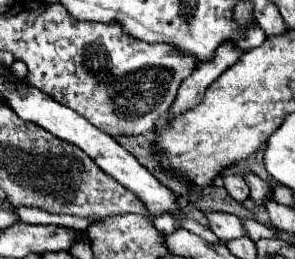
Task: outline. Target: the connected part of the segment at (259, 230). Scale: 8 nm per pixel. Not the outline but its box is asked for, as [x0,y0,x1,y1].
[242,219,276,241]

